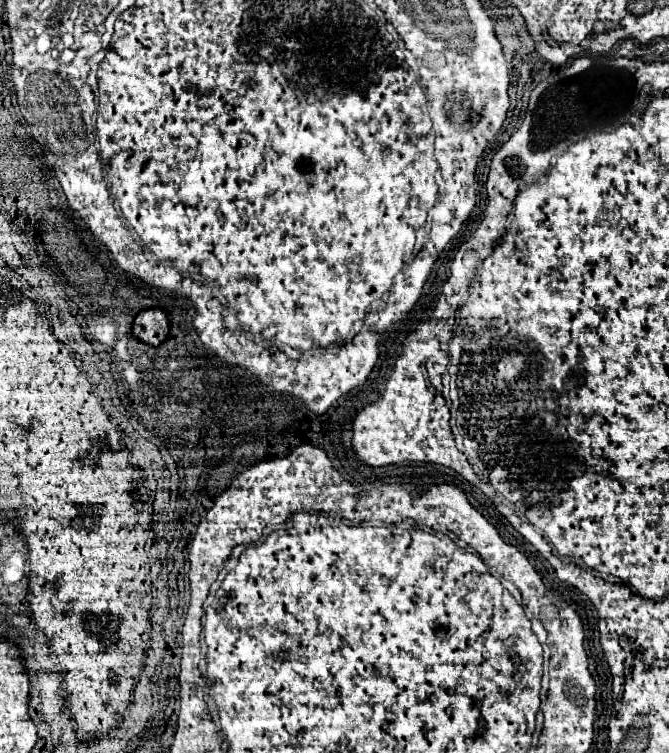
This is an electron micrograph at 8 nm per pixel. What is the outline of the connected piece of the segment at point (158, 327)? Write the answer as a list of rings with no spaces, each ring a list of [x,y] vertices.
[[[161,308],[141,310],[133,322],[133,336],[145,344],[159,346],[169,336],[169,314]]]

